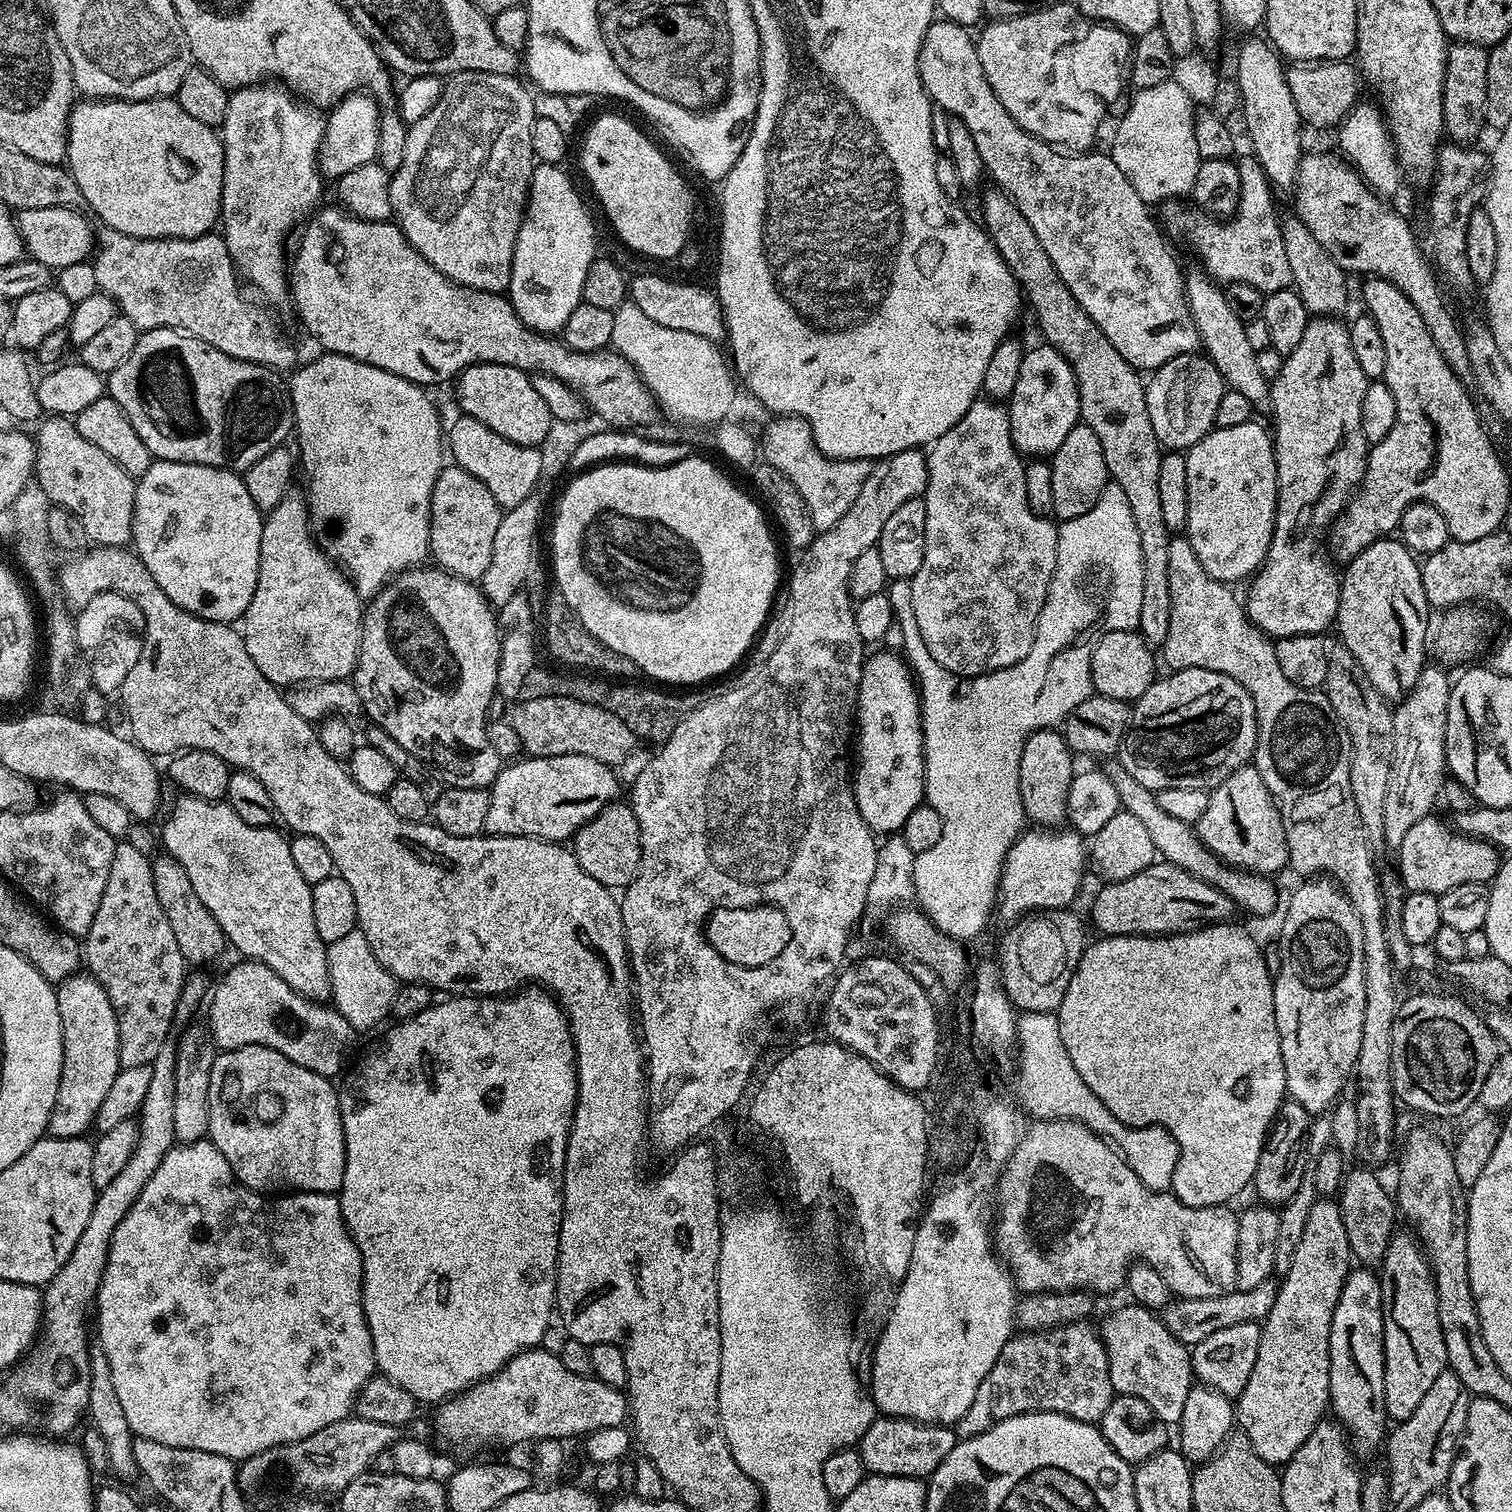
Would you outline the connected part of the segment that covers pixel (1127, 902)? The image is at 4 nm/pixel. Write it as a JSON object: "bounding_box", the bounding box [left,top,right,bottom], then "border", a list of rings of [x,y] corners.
{"bounding_box":[1092,862,1233,936],"border":[[[1153,862],[1142,874],[1134,878],[1113,880],[1092,900],[1092,924],[1100,936],[1170,936],[1174,932],[1187,932],[1205,924],[1219,924],[1233,919],[1232,899],[1205,880],[1191,876],[1186,870],[1167,862]]]}

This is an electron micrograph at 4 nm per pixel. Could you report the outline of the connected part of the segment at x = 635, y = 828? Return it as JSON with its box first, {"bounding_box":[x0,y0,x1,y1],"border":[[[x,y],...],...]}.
{"bounding_box":[574,803,640,890],"border":[[[631,803],[611,804],[599,812],[589,824],[583,824],[576,831],[574,851],[578,866],[582,866],[582,870],[590,874],[590,878],[594,878],[602,887],[609,890],[623,890],[631,884],[640,869],[640,827]]]}

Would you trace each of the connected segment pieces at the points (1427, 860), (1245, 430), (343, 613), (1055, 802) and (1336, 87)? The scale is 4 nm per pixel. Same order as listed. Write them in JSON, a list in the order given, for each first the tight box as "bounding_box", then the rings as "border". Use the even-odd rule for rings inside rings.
[{"bounding_box":[1398,814,1502,893],"border":[[[1429,814],[1414,823],[1398,851],[1400,857],[1400,873],[1398,879],[1408,892],[1441,893],[1454,886],[1462,886],[1462,882],[1488,884],[1496,879],[1502,863],[1501,853],[1487,840],[1479,840],[1457,832],[1451,823],[1443,824],[1436,814]]]},{"bounding_box":[1186,418,1276,582],"border":[[[1249,418],[1234,426],[1214,427],[1186,452],[1186,486],[1190,490],[1190,518],[1186,529],[1186,539],[1190,542],[1190,546],[1194,546],[1194,554],[1198,554],[1198,562],[1202,562],[1206,574],[1210,574],[1215,580],[1233,582],[1232,580],[1240,580],[1243,576],[1251,577],[1268,555],[1272,532],[1276,529],[1276,450],[1274,440],[1269,429],[1267,432],[1262,425],[1255,424],[1254,421],[1255,419]]]},{"bounding_box":[242,495,364,686],"border":[[[289,495],[284,500],[274,506],[272,512],[264,516],[262,526],[262,550],[260,551],[260,565],[258,566],[258,586],[254,586],[254,598],[250,598],[250,606],[246,606],[242,617],[242,635],[246,654],[254,658],[254,666],[266,674],[266,678],[277,686],[305,686],[313,685],[317,682],[327,682],[329,680],[348,680],[352,673],[356,671],[356,659],[360,653],[360,635],[364,633],[364,618],[362,615],[362,600],[356,595],[356,588],[347,575],[334,563],[331,556],[324,551],[323,547],[312,537],[314,525],[308,514],[308,506],[303,495]]]},{"bounding_box":[1020,731,1074,826],"border":[[[1059,731],[1033,732],[1024,744],[1020,763],[1020,789],[1025,817],[1036,826],[1060,826],[1068,819],[1068,791],[1074,775],[1074,753]]]},{"bounding_box":[1287,60,1362,129],"border":[[[1322,60],[1319,62],[1296,62],[1287,69],[1290,94],[1294,94],[1294,106],[1298,110],[1301,121],[1312,128],[1335,129],[1340,121],[1356,106],[1362,80],[1357,69],[1348,60]]]}]

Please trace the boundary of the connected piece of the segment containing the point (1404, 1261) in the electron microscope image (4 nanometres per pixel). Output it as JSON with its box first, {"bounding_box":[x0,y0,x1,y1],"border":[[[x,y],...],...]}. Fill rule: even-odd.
{"bounding_box":[1378,1231,1448,1422],"border":[[[1411,1231],[1408,1232],[1393,1232],[1390,1246],[1378,1268],[1384,1311],[1384,1409],[1388,1411],[1388,1420],[1392,1422],[1410,1418],[1410,1414],[1418,1410],[1418,1402],[1426,1398],[1426,1390],[1434,1386],[1434,1378],[1445,1372],[1448,1363],[1446,1342],[1442,1338],[1442,1326],[1438,1322],[1438,1294],[1432,1267],[1428,1265],[1428,1257],[1417,1237]]]}

